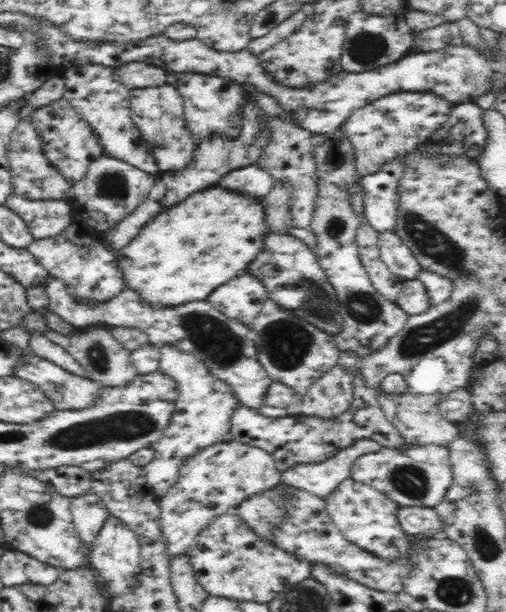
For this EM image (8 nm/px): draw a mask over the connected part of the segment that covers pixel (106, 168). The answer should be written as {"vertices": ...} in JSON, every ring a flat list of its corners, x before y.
{"vertices":[[102,155,90,165,88,175,84,175,82,181,71,184,68,197,76,199,76,203,72,203,75,209,76,205,80,205,78,207,80,211,76,211,82,213,80,220,100,234,108,229,114,229,116,223,120,223,126,215,132,214,132,211,150,195,150,189,155,184,156,178,157,176,128,165,124,161]]}

